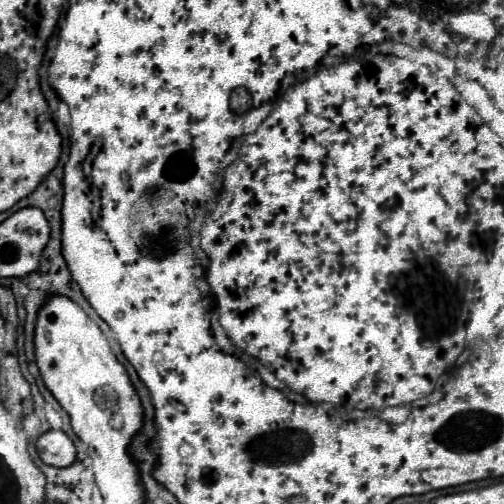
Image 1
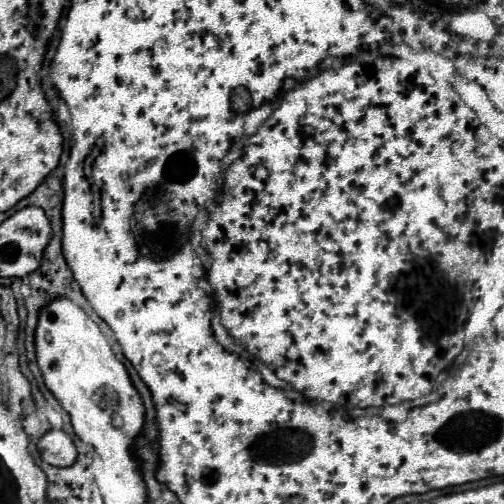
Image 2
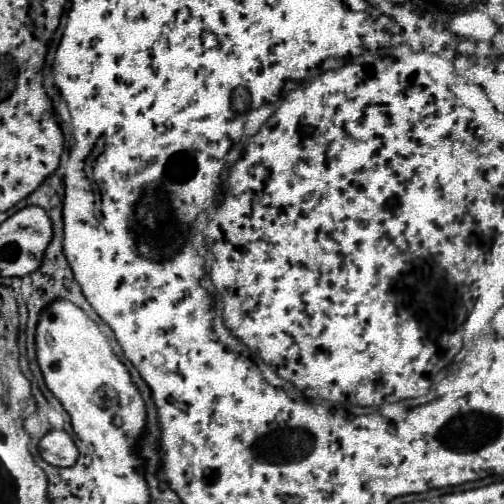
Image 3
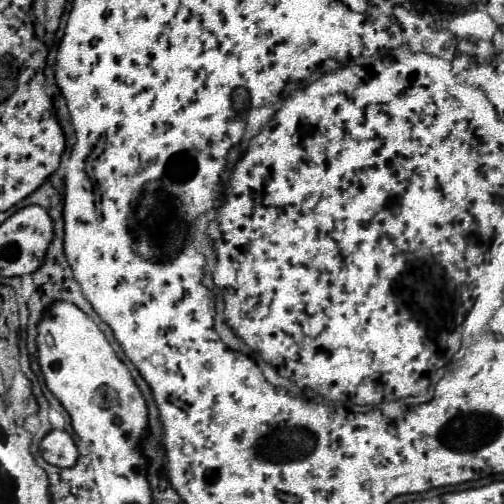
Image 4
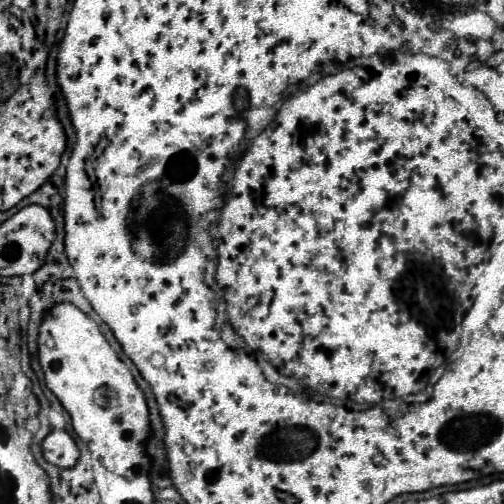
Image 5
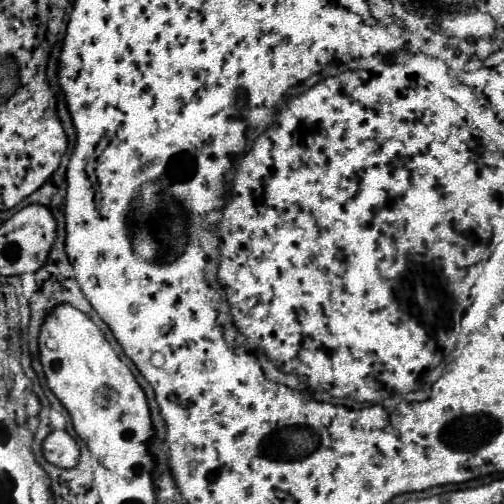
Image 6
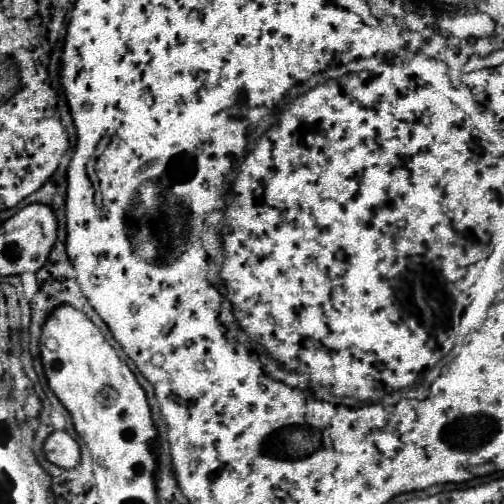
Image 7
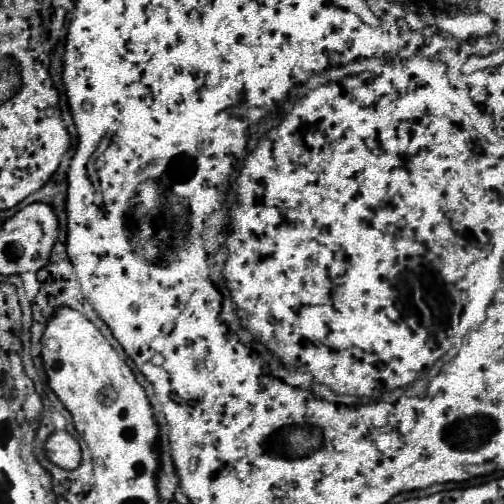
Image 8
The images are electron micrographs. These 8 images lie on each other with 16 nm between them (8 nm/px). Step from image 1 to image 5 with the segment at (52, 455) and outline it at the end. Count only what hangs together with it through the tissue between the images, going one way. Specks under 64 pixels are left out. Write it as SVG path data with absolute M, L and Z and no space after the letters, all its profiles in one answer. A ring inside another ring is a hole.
M52 430L42 442L44 458L60 468L72 468L78 462L78 446L66 430Z

